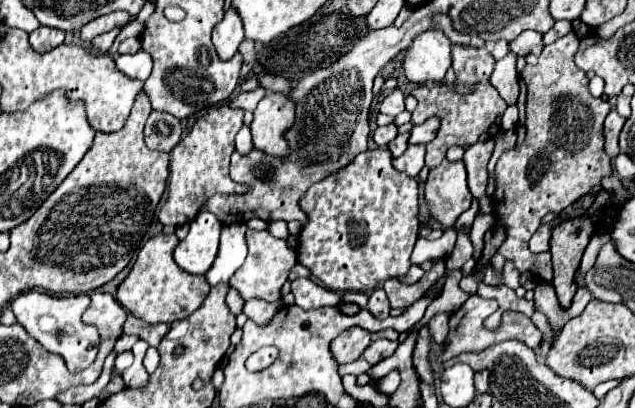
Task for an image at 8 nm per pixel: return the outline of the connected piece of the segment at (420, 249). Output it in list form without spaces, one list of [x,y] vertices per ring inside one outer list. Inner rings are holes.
[[[452,228],[450,230],[444,230],[444,234],[438,240],[418,238],[418,242],[414,246],[414,252],[410,256],[410,262],[412,264],[422,264],[422,262],[432,260],[432,258],[450,256],[454,244],[456,244],[456,232]]]

